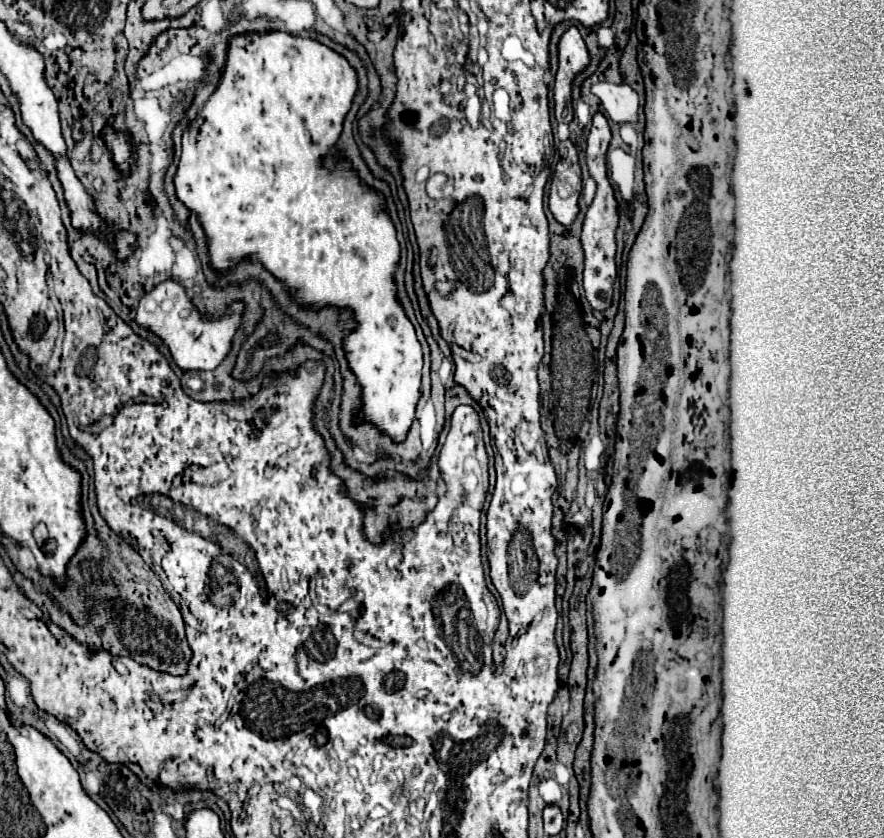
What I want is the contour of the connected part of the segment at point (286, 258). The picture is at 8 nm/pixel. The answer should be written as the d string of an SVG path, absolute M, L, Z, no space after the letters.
M267 33L267 35L237 35L229 43L227 51L227 67L225 75L221 79L221 85L215 89L208 102L204 105L203 113L199 113L196 119L190 123L183 133L183 155L175 173L175 189L177 197L191 209L197 211L199 221L205 229L205 235L209 239L209 255L211 263L217 271L225 271L235 267L239 261L245 257L255 257L261 261L277 279L285 281L287 287L293 291L299 303L309 305L309 307L323 307L323 305L337 305L337 307L351 307L355 313L355 319L359 327L347 337L345 341L345 351L349 357L349 365L353 373L357 375L359 385L363 385L363 419L371 421L377 425L381 431L389 433L395 441L403 441L413 413L415 405L421 395L421 367L423 367L423 353L421 345L415 337L415 329L407 315L403 313L403 307L395 301L395 283L393 283L393 271L399 261L399 241L395 237L395 227L387 213L383 211L383 197L379 193L373 193L369 187L359 183L357 173L351 169L349 163L339 163L337 157L331 153L331 147L341 135L341 125L345 119L345 113L353 101L353 95L357 91L357 77L353 67L331 51L329 47L323 47L321 43L313 39L303 39L303 37L293 37L289 33Z

